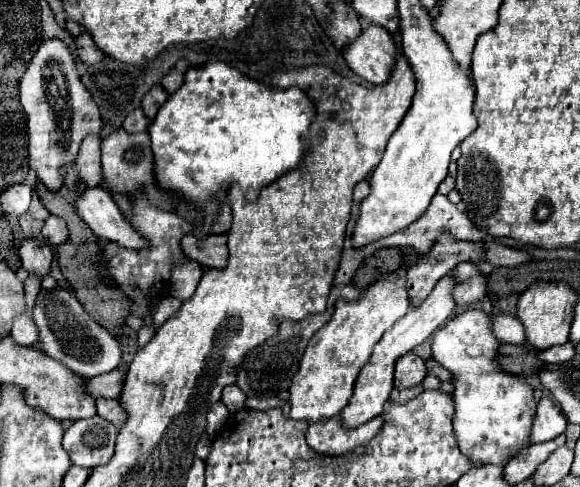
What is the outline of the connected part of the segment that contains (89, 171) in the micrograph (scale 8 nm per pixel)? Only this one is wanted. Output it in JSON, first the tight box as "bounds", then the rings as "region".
{"bounds":[77,138,105,188],"region":[[[85,138],[81,150],[79,150],[79,156],[77,156],[77,172],[79,172],[79,178],[81,182],[91,188],[91,186],[101,186],[105,180],[103,180],[103,172],[101,172],[101,162],[99,162],[99,156],[101,156],[101,138]]]}

